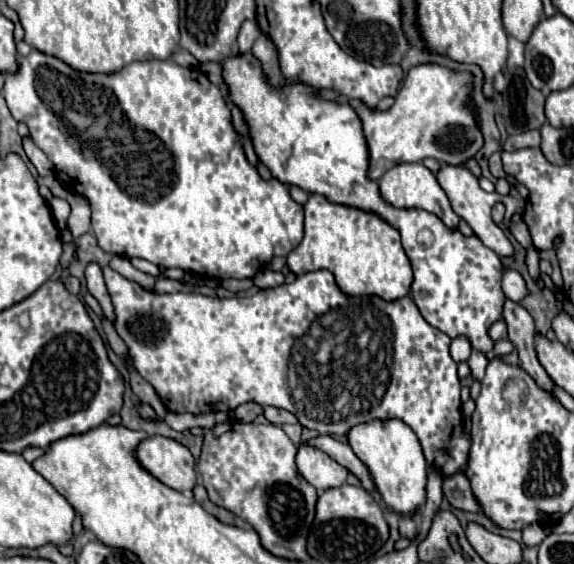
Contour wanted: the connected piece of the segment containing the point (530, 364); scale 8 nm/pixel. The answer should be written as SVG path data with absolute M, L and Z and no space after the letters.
M506 299L504 321L508 325L508 339L516 345L516 349L520 353L520 367L524 371L528 371L542 389L552 391L554 383L548 377L548 373L544 371L544 367L540 365L538 357L536 357L536 349L534 349L534 319L530 317L530 313L526 309L522 309L518 303Z

